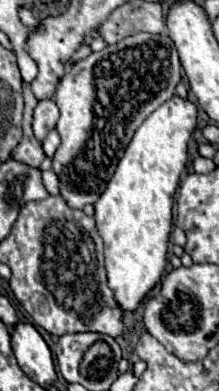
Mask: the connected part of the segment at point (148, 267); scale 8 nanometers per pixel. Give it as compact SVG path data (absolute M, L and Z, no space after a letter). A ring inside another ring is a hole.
M175 95L169 101L165 101L139 125L107 189L101 193L101 197L95 203L97 231L103 239L107 285L113 291L113 297L117 305L123 309L123 313L135 313L143 297L161 281L161 275L165 273L168 264L169 233L171 233L171 205L179 185L179 175L187 163L187 143L191 131L195 129L195 121L197 121L197 107L189 99L181 99Z

